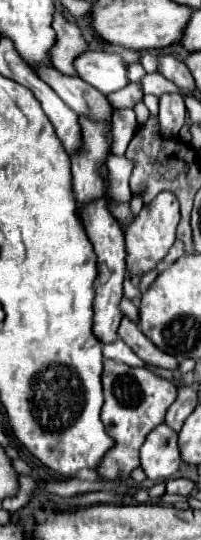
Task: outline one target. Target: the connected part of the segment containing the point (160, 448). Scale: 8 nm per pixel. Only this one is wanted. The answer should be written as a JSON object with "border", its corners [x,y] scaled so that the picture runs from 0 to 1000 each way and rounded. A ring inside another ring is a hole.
{"border":[[[801,783],[771,791],[701,828],[701,865],[741,887],[841,887],[900,861],[900,839],[881,824],[881,798]]]}

